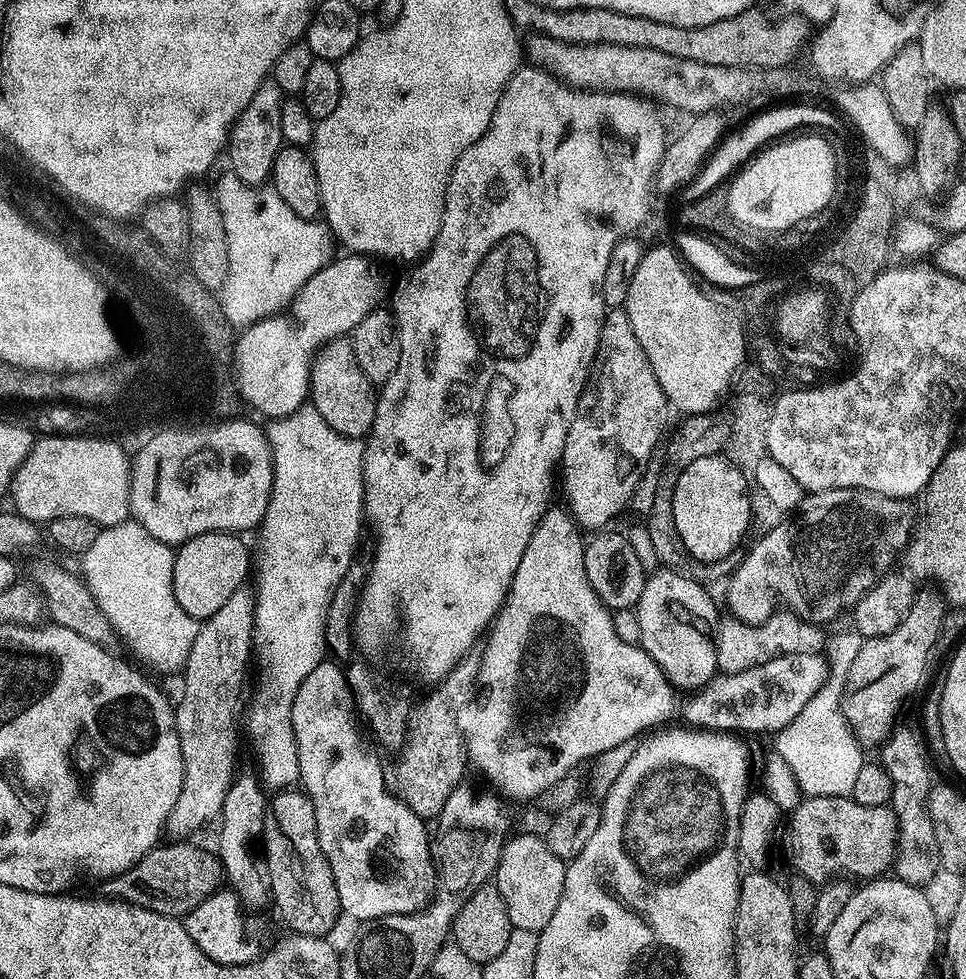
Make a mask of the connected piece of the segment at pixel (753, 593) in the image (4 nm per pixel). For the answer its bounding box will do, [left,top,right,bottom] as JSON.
[728,488,912,624]

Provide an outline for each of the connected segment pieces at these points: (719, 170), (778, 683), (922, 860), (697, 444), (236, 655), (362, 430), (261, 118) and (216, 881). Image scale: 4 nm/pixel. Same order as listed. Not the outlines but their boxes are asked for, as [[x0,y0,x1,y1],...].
[[682,104,834,203],[684,650,828,734],[879,726,941,886],[645,415,720,571],[166,586,255,838],[310,339,376,437],[226,82,282,185],[102,842,226,918]]

